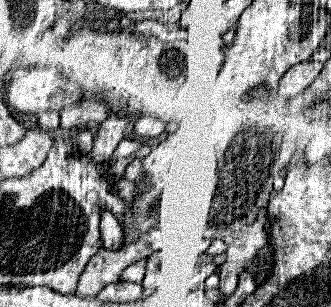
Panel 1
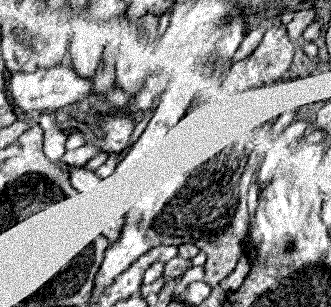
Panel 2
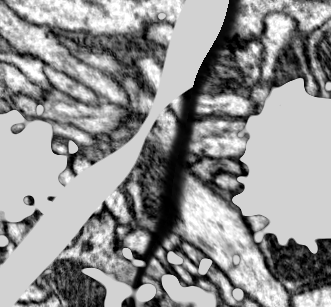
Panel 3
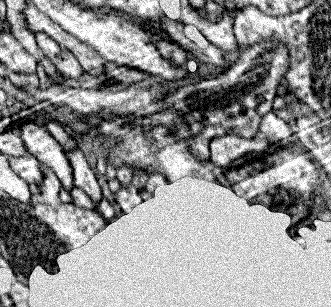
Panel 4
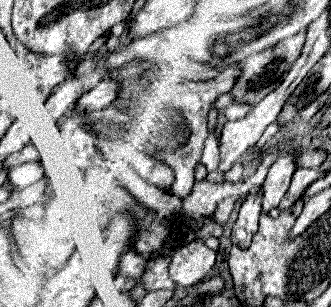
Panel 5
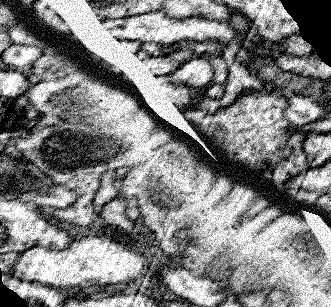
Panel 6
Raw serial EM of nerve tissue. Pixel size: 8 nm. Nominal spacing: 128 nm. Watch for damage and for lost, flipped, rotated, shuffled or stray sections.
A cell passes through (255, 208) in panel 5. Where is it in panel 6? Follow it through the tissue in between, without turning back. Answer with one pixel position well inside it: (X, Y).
(199, 70)

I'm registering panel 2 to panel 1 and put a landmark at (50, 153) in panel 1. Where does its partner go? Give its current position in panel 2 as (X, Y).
(32, 142)

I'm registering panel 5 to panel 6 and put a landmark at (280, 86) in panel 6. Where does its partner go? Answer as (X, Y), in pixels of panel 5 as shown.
(184, 298)

